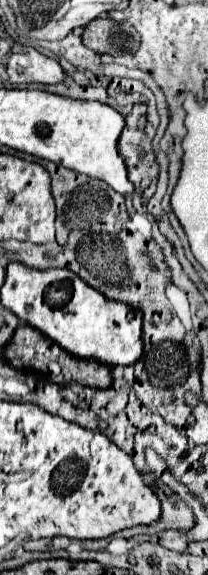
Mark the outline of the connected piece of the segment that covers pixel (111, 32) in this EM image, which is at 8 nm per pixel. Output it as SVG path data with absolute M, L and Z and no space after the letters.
M96 18L84 26L82 44L98 54L120 56L138 44L138 34L134 26L118 24L110 18Z

